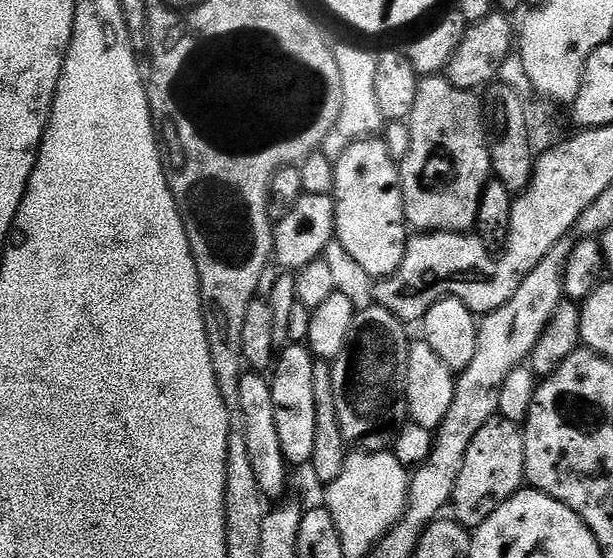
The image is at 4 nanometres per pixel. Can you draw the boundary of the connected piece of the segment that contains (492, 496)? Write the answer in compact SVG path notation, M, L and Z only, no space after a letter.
M503 417L486 421L478 433L474 433L474 441L470 441L470 449L466 449L466 461L462 465L462 473L458 473L458 481L454 485L451 510L457 523L475 529L497 511L503 503L509 502L512 496L525 486L524 433L521 424Z

